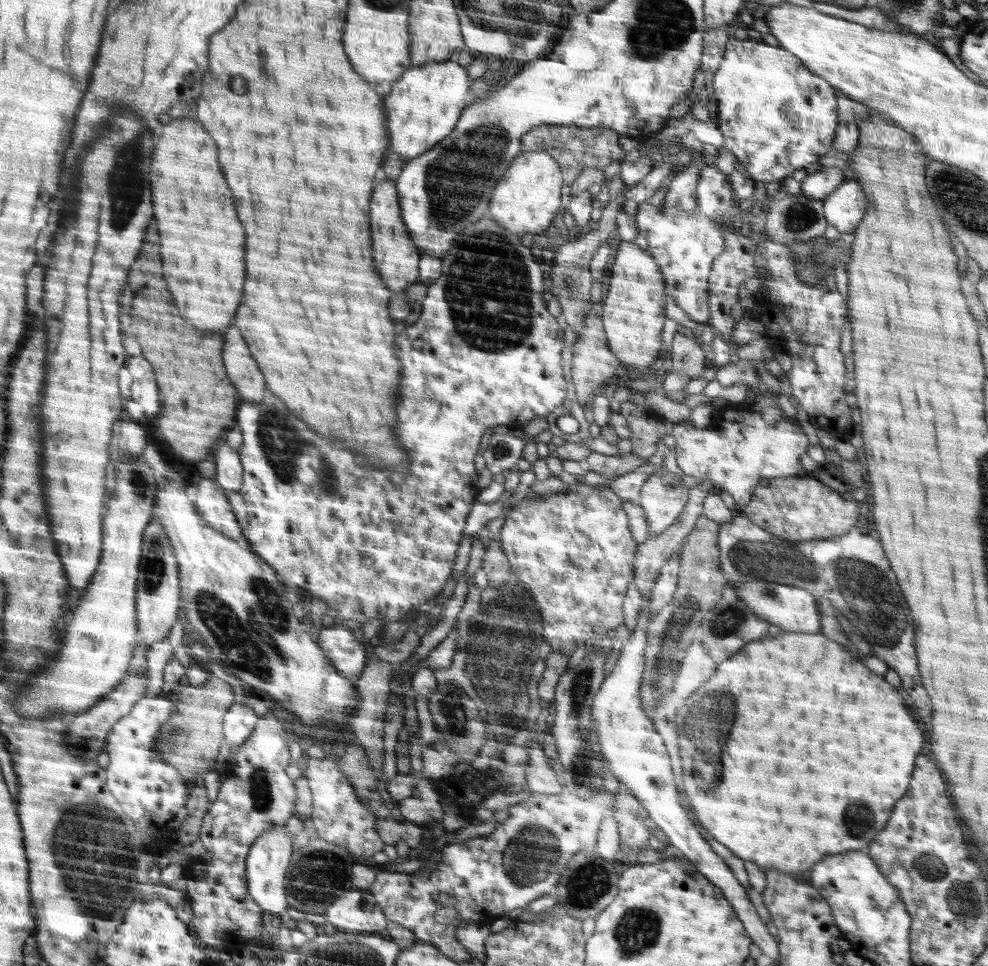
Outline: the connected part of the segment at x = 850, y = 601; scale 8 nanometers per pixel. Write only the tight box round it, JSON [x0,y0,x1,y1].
[717,512,932,716]

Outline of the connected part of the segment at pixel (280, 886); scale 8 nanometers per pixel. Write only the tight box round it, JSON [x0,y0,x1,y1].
[246,826,294,916]

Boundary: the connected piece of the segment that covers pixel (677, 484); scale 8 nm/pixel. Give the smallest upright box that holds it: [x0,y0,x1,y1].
[637,469,689,540]

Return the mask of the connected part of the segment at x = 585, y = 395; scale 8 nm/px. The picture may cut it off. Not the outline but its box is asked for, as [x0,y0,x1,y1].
[571,301,620,406]

